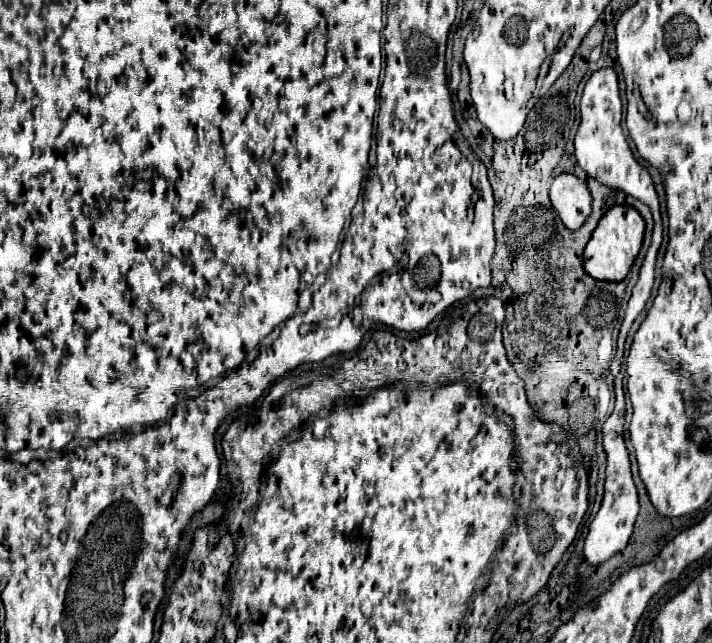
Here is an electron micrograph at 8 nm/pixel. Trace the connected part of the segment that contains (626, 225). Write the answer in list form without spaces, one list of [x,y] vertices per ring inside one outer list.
[[[613,206],[597,224],[597,228],[591,234],[591,240],[585,246],[583,252],[583,268],[589,276],[595,280],[609,280],[609,282],[621,282],[633,264],[633,260],[639,254],[641,242],[643,242],[645,222],[641,214],[631,206]]]

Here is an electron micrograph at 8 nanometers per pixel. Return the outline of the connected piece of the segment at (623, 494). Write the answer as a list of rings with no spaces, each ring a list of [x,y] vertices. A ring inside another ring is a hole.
[[[625,396],[615,402],[615,408],[611,416],[603,424],[603,448],[607,454],[607,468],[605,468],[605,494],[601,508],[593,522],[589,524],[589,534],[585,538],[585,558],[589,564],[601,564],[609,560],[613,554],[621,552],[629,536],[633,532],[635,518],[639,514],[639,502],[637,502],[637,488],[633,484],[631,476],[631,464],[629,464],[629,452],[623,442],[623,424],[625,424]]]

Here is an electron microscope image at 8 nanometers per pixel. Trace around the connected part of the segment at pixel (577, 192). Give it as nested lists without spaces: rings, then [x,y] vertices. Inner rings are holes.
[[[559,174],[551,184],[551,204],[569,230],[577,230],[591,214],[591,194],[575,174]]]

